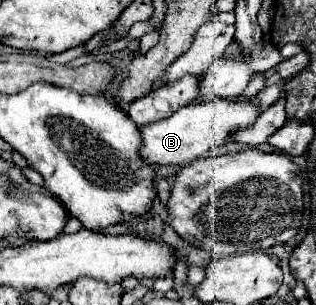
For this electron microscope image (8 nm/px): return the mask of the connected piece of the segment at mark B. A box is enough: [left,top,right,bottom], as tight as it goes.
[139,99,257,165]

